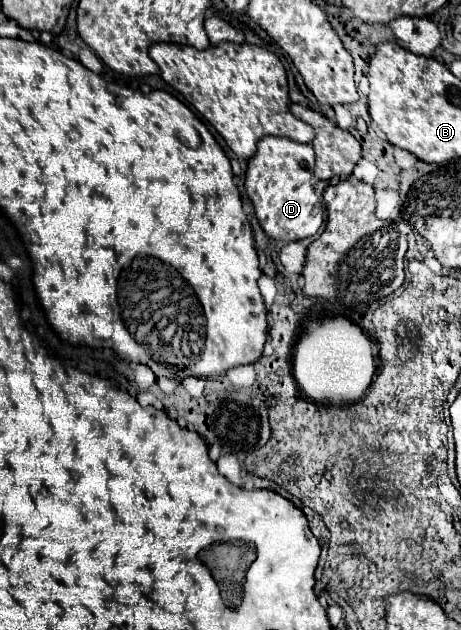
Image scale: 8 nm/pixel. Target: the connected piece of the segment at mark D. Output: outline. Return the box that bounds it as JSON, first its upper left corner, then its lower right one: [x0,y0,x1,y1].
[246,136,324,242]

